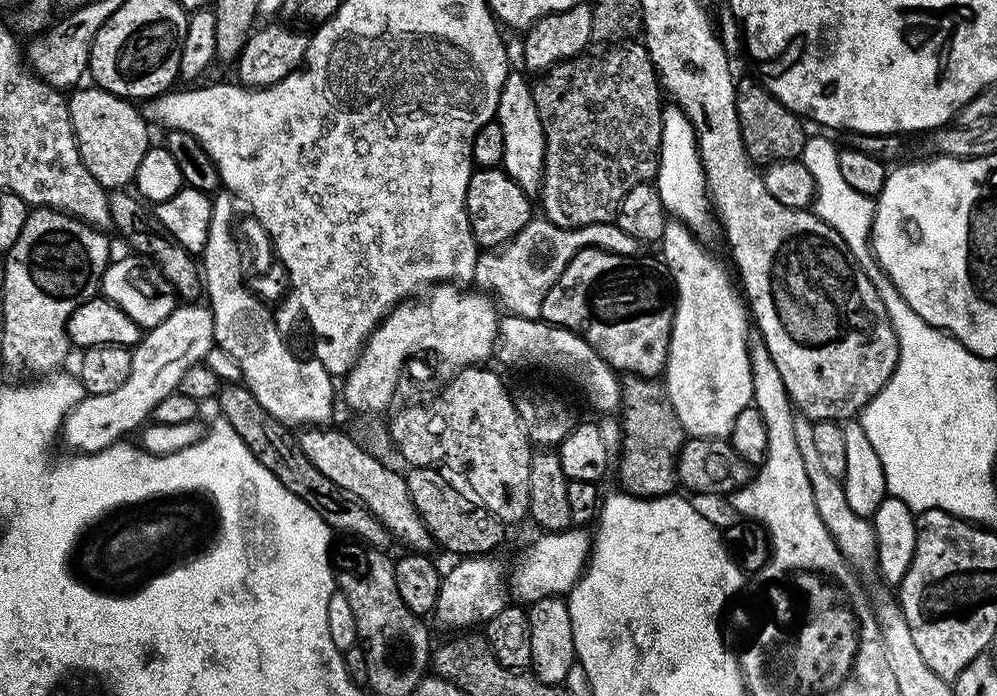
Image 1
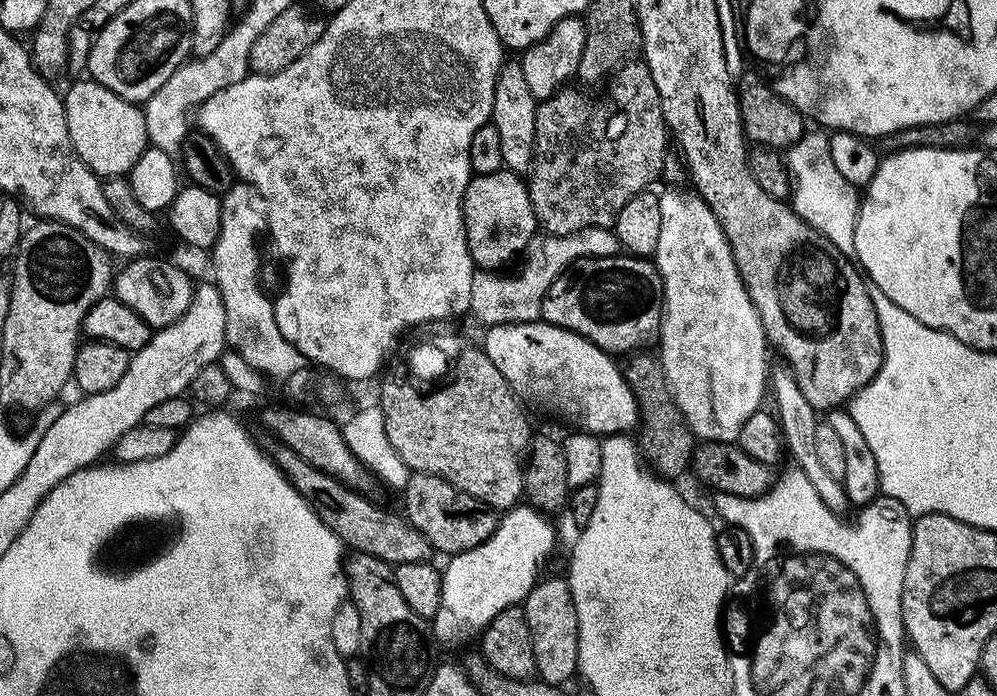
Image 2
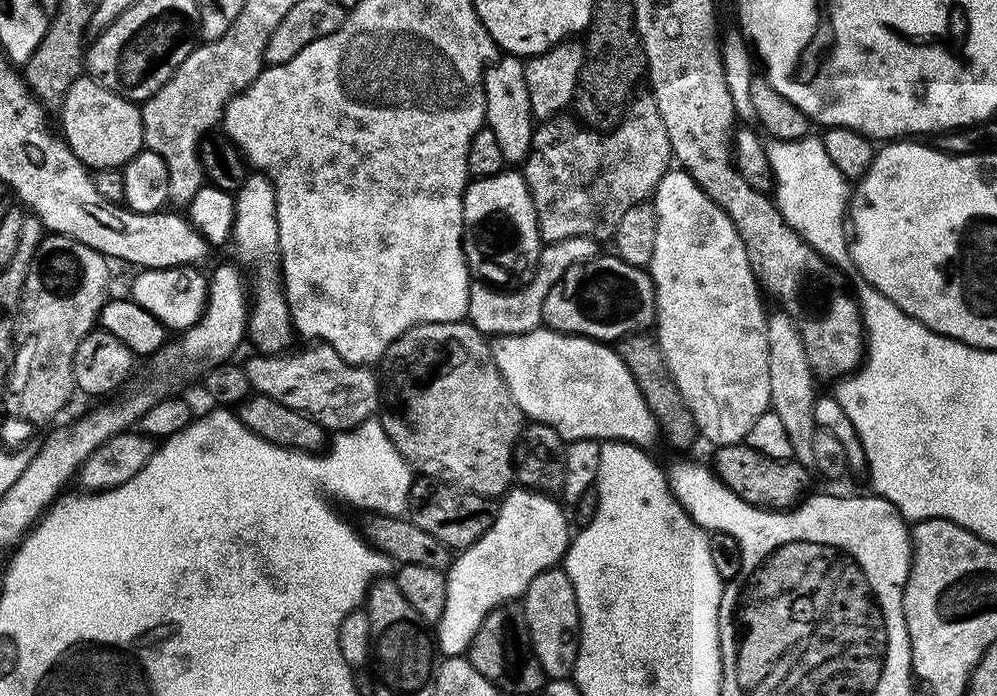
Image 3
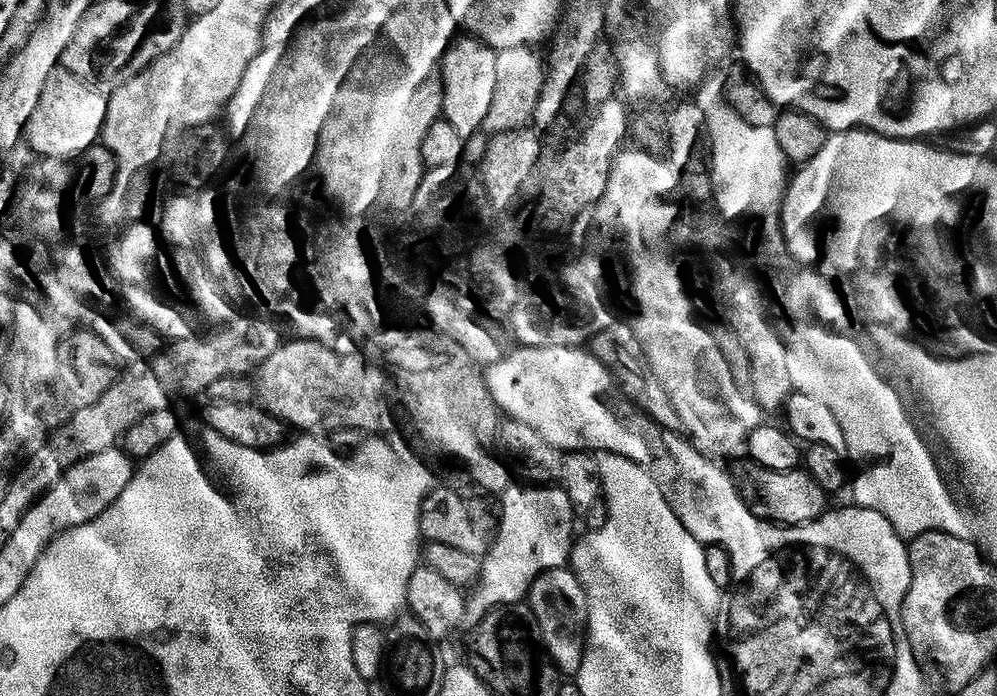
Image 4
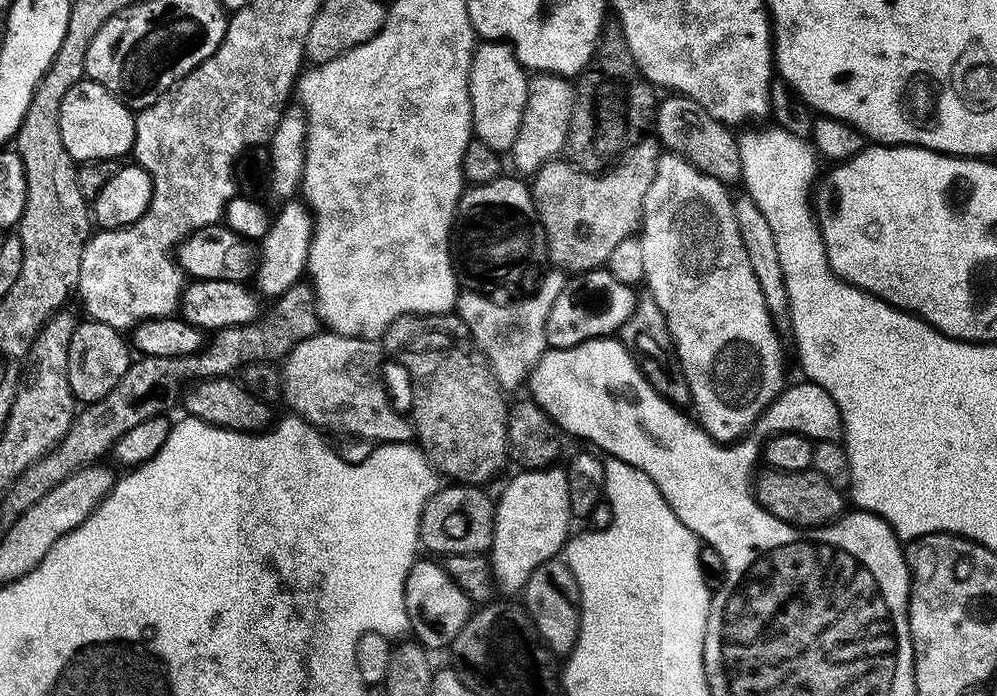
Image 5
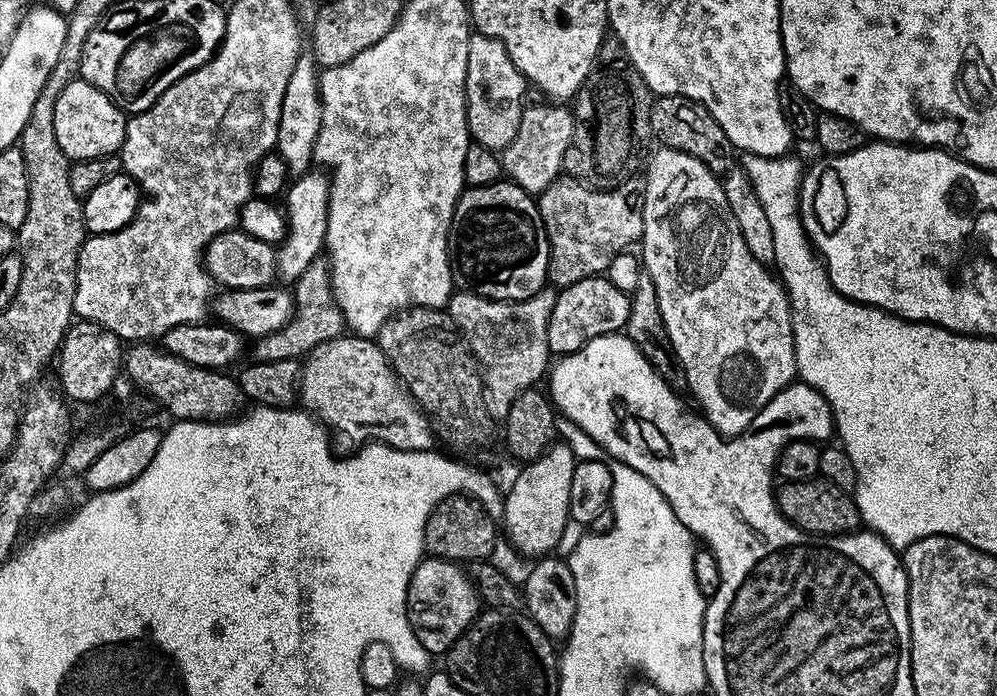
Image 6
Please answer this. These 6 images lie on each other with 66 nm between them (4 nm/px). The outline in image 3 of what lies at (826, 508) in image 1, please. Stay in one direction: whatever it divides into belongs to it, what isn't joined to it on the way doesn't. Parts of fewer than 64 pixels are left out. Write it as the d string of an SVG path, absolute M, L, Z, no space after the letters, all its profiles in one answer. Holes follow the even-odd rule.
M776 310L776 313L771 313L768 316L768 365L770 366L770 410L774 414L778 414L778 419L784 425L790 443L794 446L792 454L795 460L802 467L812 470L814 469L814 434L818 430L813 408L818 397L818 391L812 385L814 373L808 365L799 327L780 310Z

